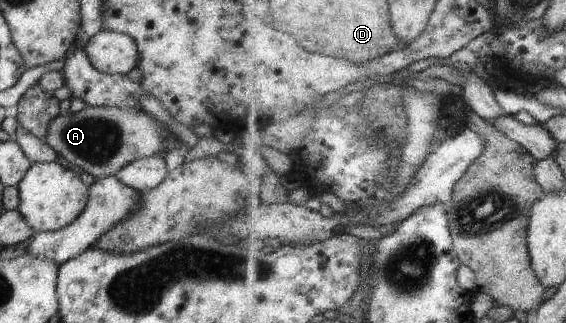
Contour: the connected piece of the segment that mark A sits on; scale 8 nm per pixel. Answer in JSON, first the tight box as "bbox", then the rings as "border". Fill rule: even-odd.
{"bbox":[44,106,168,179],"border":[[[85,106],[74,114],[57,115],[48,126],[44,140],[70,167],[98,179],[113,175],[116,170],[138,158],[159,153],[164,146],[162,138],[168,134],[166,129],[141,108]]]}

